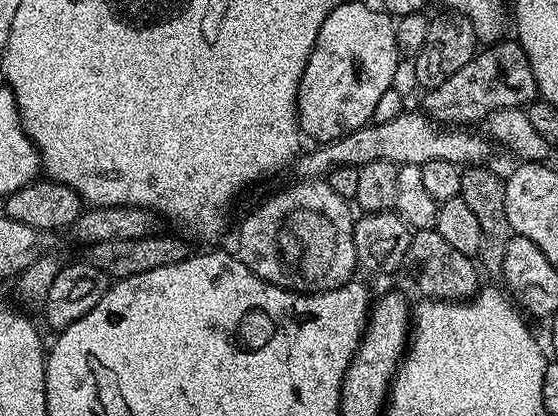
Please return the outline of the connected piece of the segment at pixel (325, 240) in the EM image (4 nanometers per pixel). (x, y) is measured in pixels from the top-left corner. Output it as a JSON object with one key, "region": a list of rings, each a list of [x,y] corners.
{"region":[[[303,178],[298,181],[300,184],[291,184],[288,188],[280,190],[276,196],[271,196],[264,202],[260,208],[255,208],[243,220],[243,225],[239,228],[239,249],[237,255],[245,266],[249,266],[249,270],[253,270],[253,274],[257,274],[267,284],[275,284],[279,288],[288,288],[290,292],[300,294],[310,294],[313,292],[328,292],[334,288],[340,288],[341,285],[352,279],[357,272],[357,250],[353,244],[353,230],[355,229],[356,217],[351,216],[352,205],[342,196],[337,194],[337,190],[329,187],[326,179],[323,178]]]}

